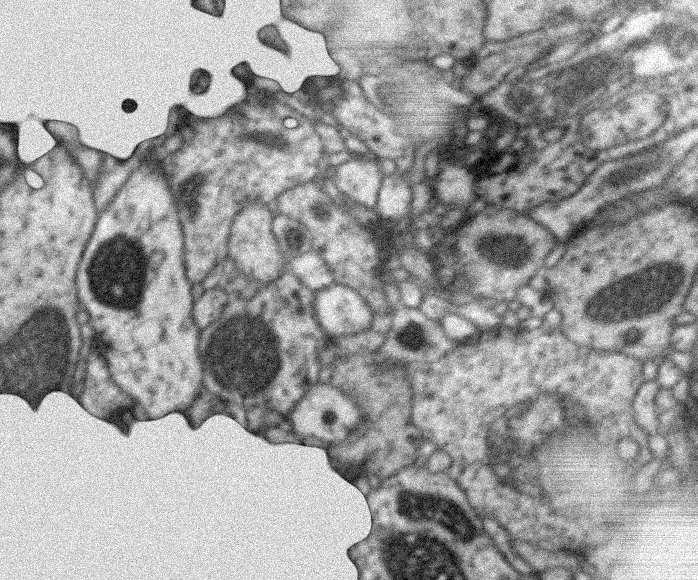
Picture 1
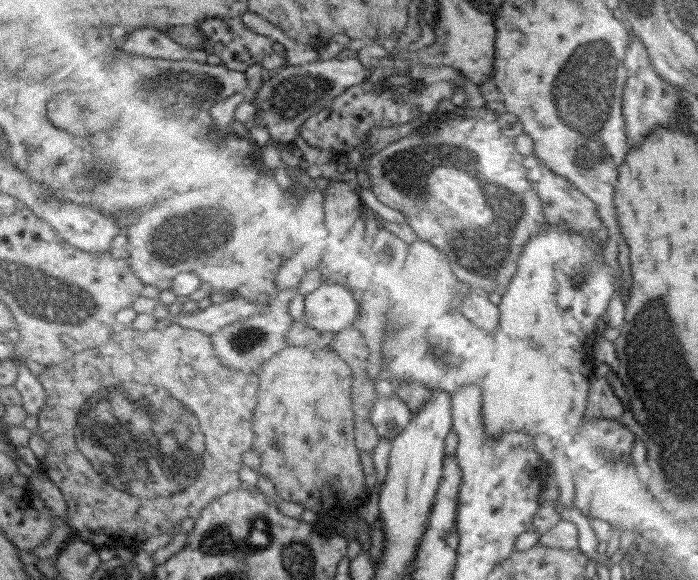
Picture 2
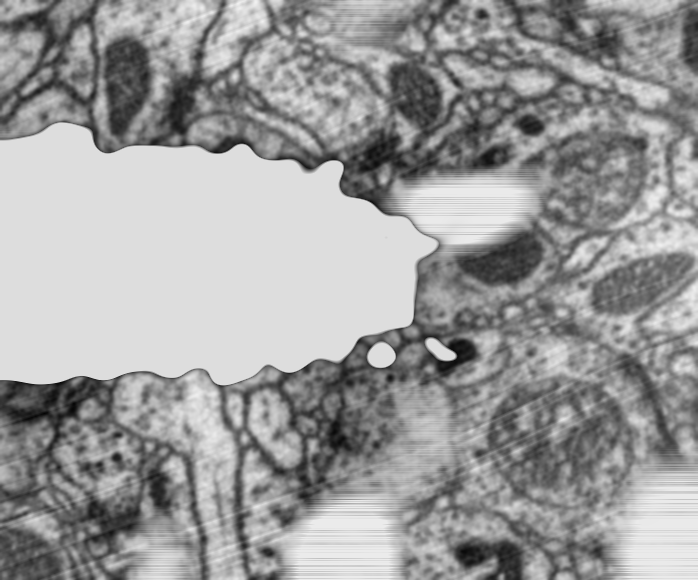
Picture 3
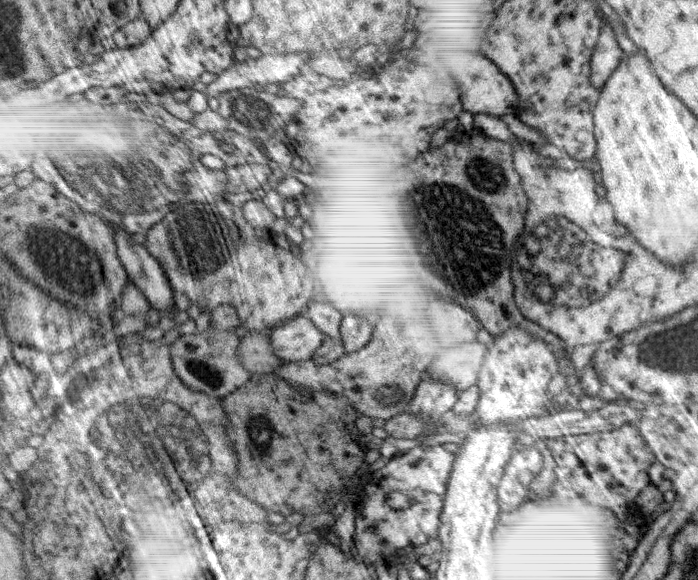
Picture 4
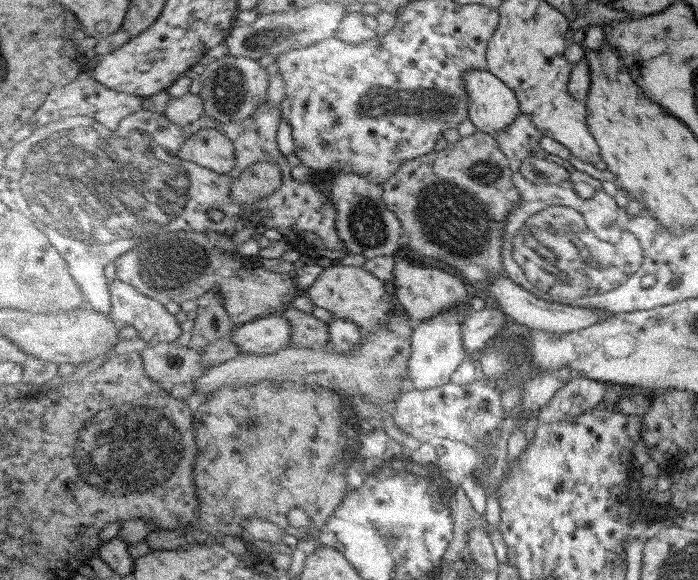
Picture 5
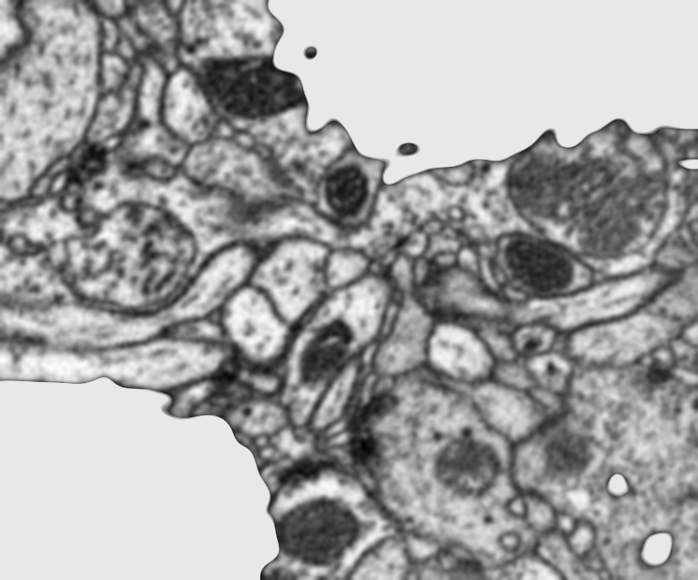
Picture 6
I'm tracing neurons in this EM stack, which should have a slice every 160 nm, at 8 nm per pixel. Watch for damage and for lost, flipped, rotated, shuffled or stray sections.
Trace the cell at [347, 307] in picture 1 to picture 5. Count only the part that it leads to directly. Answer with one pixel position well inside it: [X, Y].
[266, 335]

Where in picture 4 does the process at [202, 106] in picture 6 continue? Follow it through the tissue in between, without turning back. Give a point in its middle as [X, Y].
[484, 91]

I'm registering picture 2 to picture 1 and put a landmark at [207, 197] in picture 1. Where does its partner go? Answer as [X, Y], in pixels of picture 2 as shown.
[481, 216]

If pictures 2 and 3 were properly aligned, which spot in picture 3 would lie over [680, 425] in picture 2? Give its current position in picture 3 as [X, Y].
[13, 430]

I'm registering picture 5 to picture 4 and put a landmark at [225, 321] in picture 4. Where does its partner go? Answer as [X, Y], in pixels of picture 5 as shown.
[219, 319]

